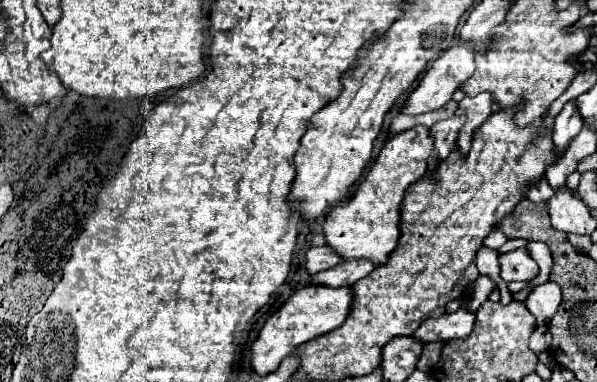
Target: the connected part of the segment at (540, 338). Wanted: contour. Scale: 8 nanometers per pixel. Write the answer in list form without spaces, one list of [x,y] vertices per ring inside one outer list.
[[[538,328],[533,332],[529,340],[529,348],[534,352],[544,352],[549,349],[552,342],[552,335],[547,328]]]

